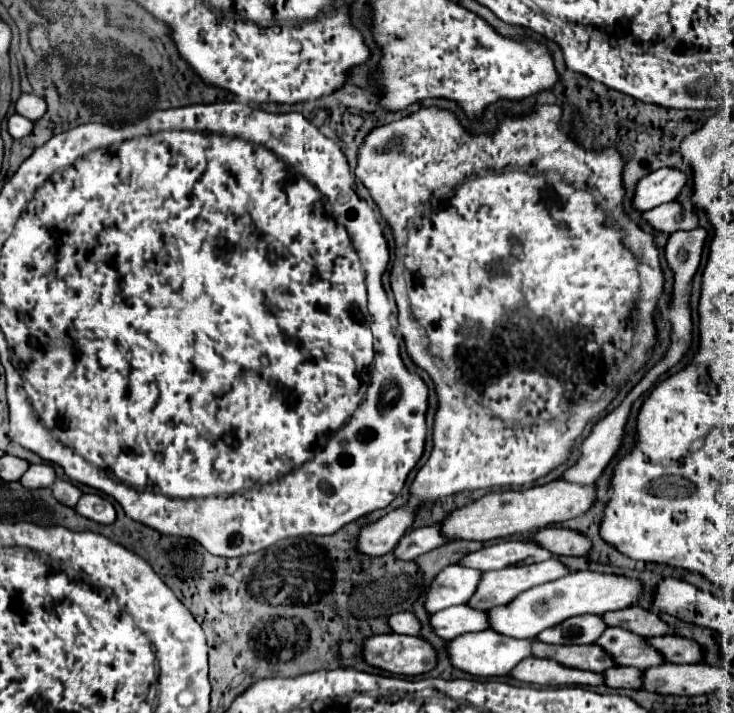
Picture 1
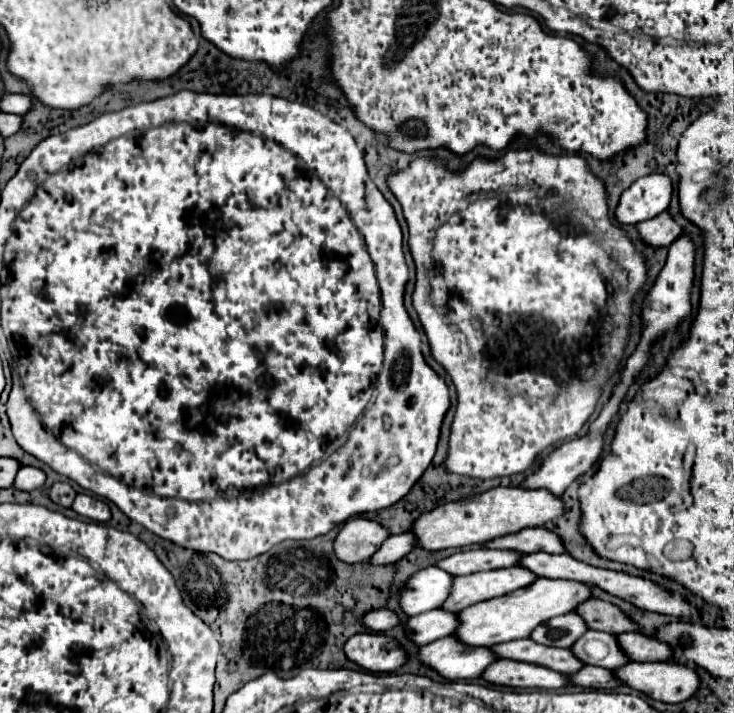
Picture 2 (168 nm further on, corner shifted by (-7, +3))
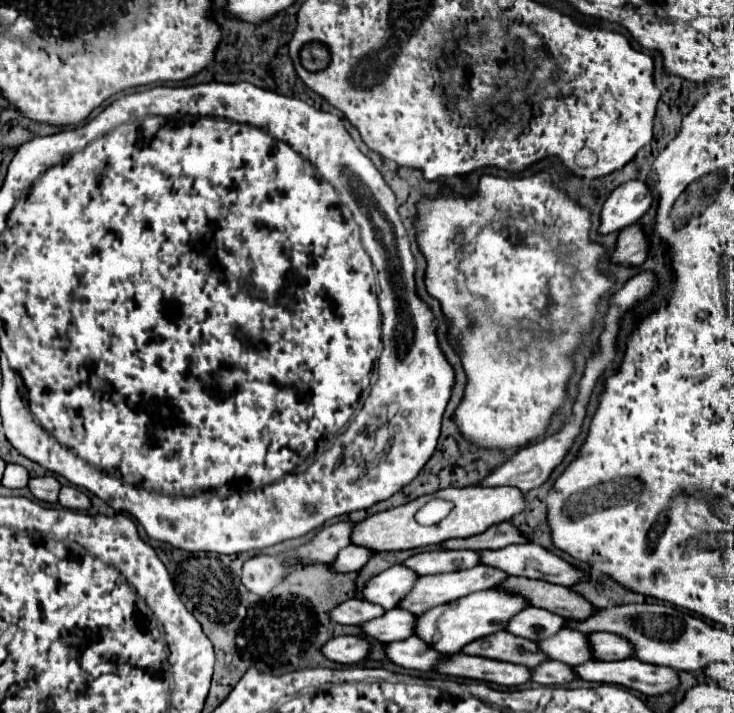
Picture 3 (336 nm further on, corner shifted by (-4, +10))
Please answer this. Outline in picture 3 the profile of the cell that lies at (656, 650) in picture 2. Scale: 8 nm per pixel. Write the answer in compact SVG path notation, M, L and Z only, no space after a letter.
M590 633L590 645L592 645L592 653L596 659L602 661L620 661L624 657L632 657L626 653L632 653L632 643L624 637L618 637L616 633Z

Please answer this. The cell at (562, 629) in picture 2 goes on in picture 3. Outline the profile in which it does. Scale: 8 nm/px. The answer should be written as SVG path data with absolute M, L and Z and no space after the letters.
M526 607L516 617L512 617L506 629L512 635L518 635L530 641L544 641L552 637L552 633L558 633L564 627L564 621L566 621L564 617L556 613L548 613L546 609Z

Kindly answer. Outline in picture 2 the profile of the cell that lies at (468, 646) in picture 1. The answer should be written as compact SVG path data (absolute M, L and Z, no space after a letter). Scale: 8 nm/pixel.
M451 636L421 646L417 658L423 666L447 680L479 678L483 670L497 660L489 648L463 648L463 644L455 644Z

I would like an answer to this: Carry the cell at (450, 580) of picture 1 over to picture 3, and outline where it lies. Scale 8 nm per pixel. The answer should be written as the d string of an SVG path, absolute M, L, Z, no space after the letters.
M394 565L372 577L362 591L362 597L366 601L382 605L384 609L394 609L400 605L400 601L404 601L404 595L408 595L408 589L412 589L412 585L416 585L418 577L420 575L412 573L408 567Z

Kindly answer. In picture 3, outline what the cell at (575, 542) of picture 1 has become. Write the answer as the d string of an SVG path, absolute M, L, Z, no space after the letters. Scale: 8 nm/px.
M498 523L492 529L474 535L474 537L466 537L466 539L448 539L442 547L446 549L500 549L506 547L508 543L528 543L526 537L520 537L520 533L516 533L516 525L510 523Z

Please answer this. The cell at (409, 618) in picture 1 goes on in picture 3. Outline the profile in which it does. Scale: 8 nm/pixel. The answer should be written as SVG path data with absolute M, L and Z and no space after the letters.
M348 599L330 613L330 617L342 625L362 625L382 615L384 615L384 609L380 605L364 599Z

